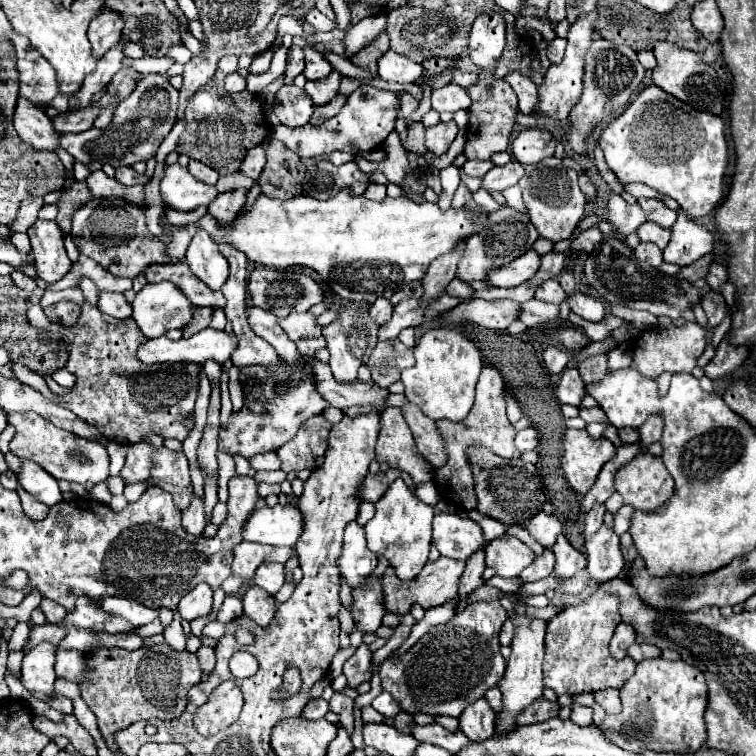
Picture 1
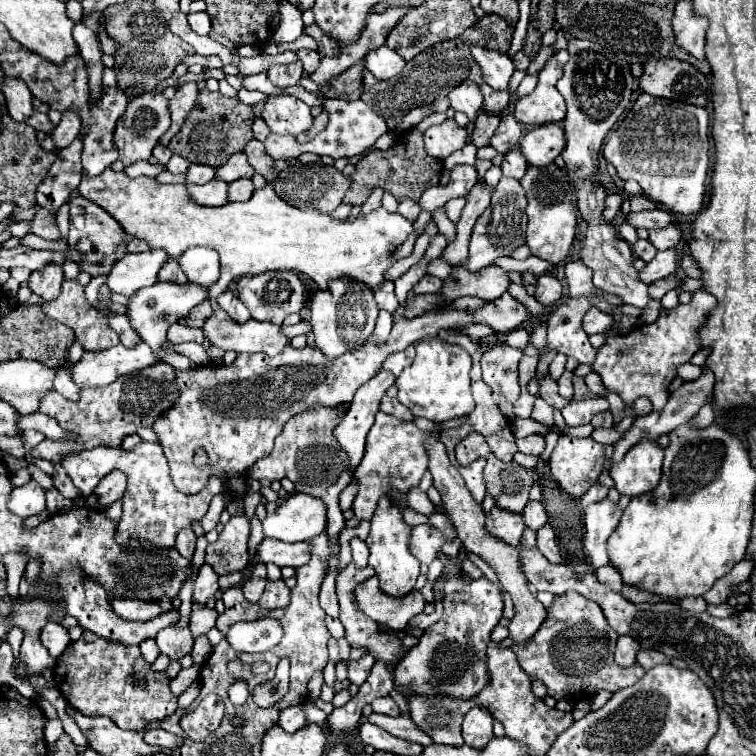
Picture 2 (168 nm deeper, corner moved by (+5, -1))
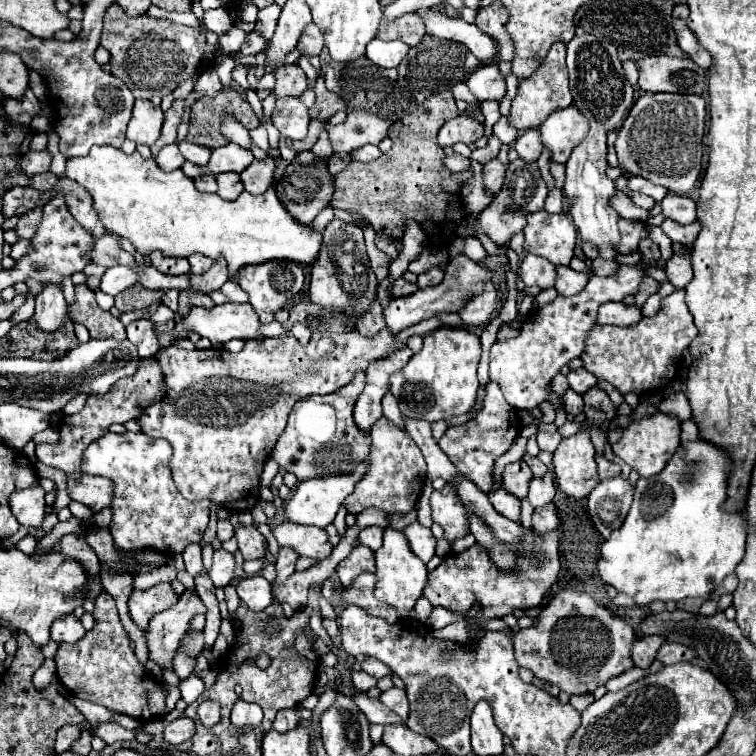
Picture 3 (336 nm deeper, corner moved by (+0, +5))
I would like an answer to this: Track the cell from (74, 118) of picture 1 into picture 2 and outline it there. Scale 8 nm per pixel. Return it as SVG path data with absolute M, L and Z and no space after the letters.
M37 110L33 112L33 116L29 116L27 124L29 124L29 126L33 126L35 130L45 132L45 134L53 134L53 124L51 124L49 116L47 116L47 114L41 114L41 112L37 112Z

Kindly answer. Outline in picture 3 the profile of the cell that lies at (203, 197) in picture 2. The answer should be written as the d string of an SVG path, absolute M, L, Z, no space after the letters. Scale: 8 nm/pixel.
M224 172L218 174L218 196L224 200L236 200L240 192L244 190L242 180L236 172Z

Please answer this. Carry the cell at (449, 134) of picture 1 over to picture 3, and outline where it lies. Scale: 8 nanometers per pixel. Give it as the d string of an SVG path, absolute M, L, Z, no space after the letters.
M458 114L450 122L446 122L440 132L438 132L438 144L444 146L454 146L456 142L464 144L474 144L478 138L484 136L484 126L478 120L472 120L464 114Z

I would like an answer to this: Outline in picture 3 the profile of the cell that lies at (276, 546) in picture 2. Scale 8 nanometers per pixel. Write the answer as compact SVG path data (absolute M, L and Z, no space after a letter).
M284 522L272 530L274 538L280 546L294 548L300 556L310 556L314 560L324 560L332 552L332 544L328 540L326 530L316 526L298 526L292 522Z

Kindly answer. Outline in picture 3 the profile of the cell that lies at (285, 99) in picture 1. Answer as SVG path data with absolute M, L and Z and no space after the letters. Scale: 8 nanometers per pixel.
M278 98L272 122L288 140L302 140L308 132L308 108L298 98Z

